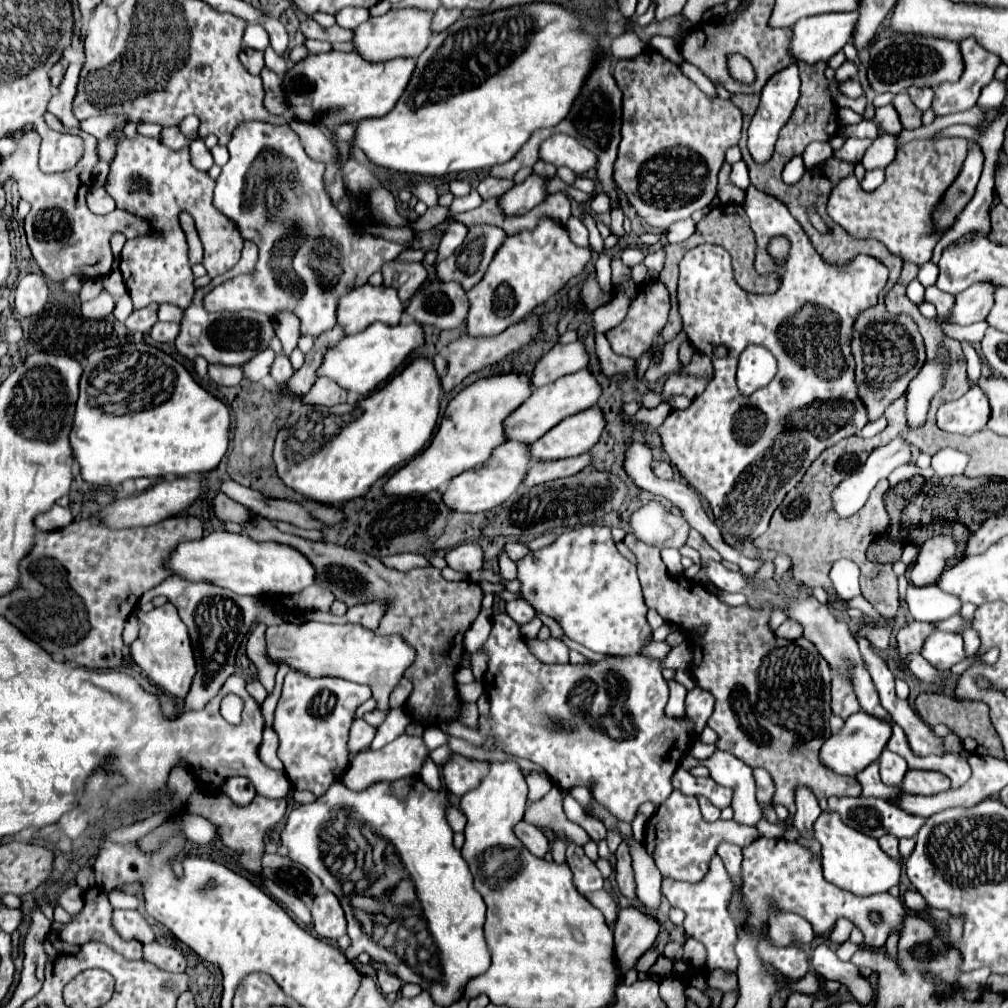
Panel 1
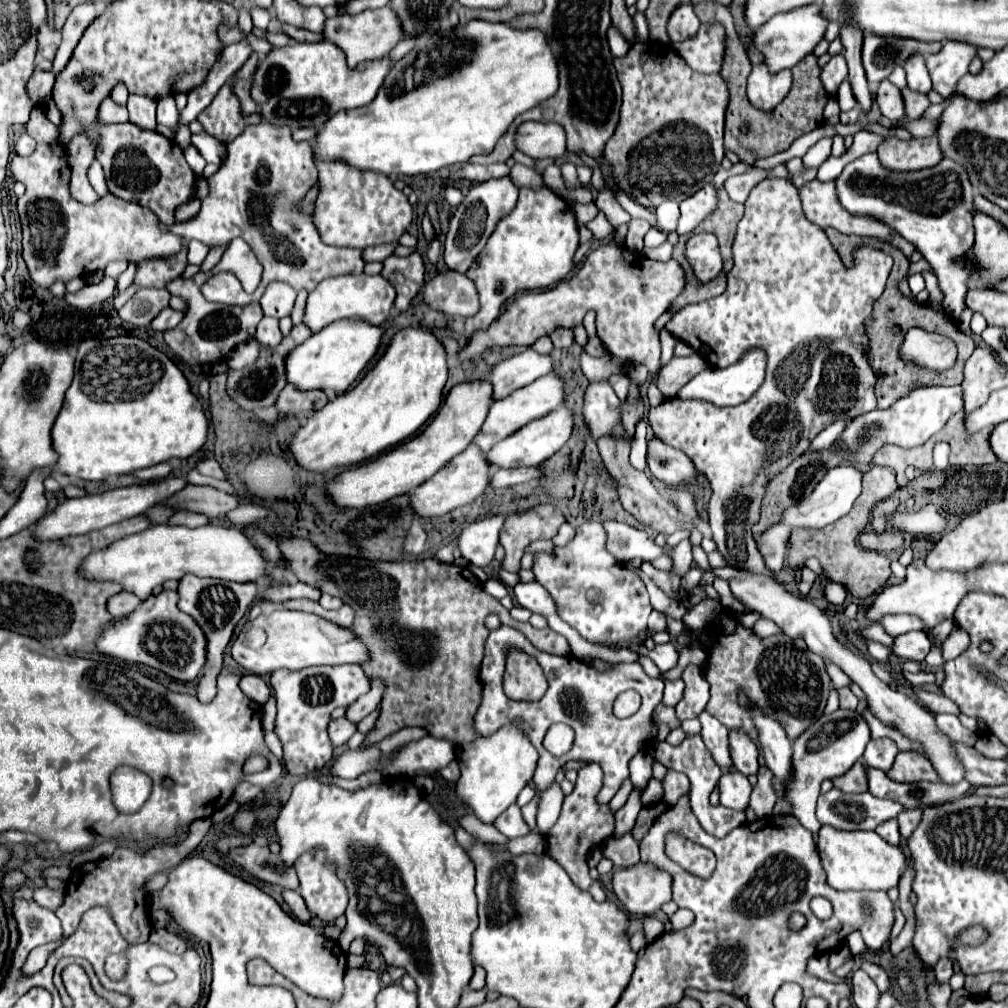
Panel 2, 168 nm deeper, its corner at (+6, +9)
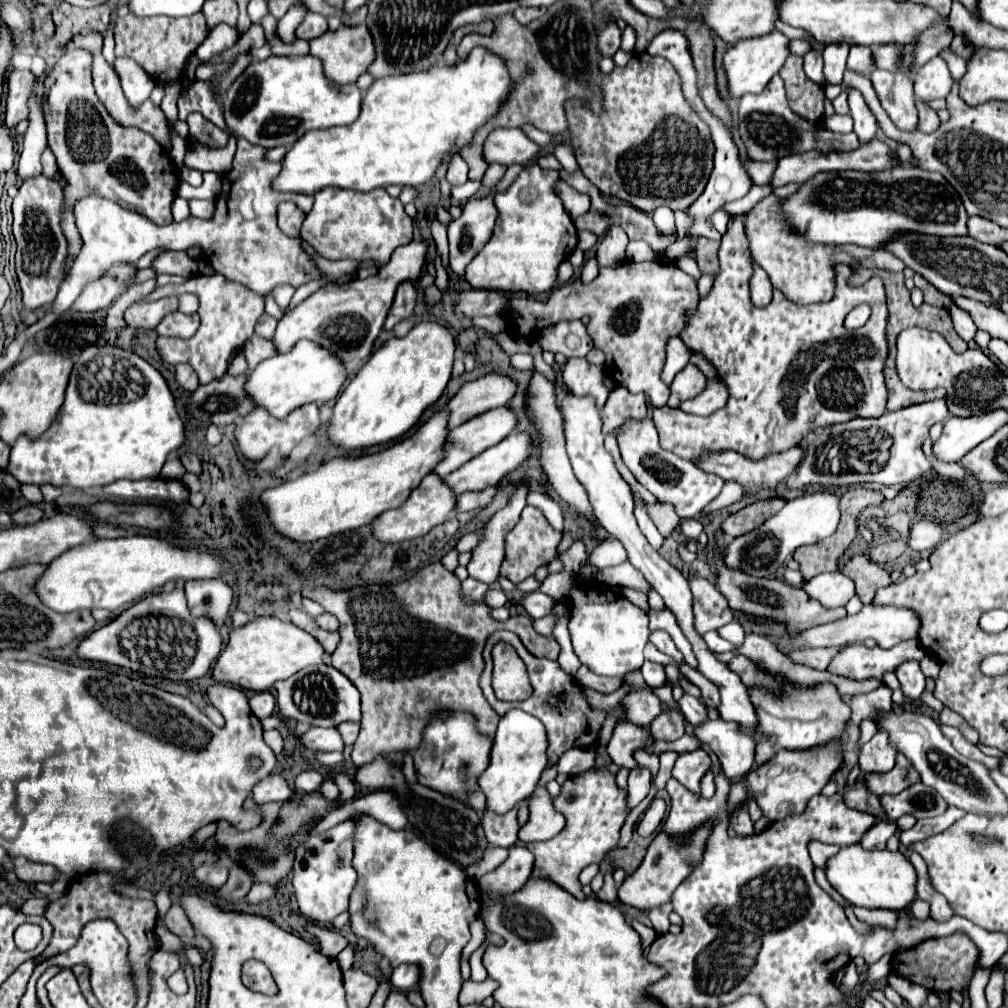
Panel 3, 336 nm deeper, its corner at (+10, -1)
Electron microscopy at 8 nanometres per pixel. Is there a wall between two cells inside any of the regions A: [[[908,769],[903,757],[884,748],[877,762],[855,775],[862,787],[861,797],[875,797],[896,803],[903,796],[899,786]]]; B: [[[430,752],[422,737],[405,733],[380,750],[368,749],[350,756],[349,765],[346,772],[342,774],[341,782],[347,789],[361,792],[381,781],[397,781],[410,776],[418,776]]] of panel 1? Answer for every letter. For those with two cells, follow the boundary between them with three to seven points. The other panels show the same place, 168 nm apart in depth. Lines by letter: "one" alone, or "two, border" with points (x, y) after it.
A: two, border (877, 762), (879, 777), (886, 784), (898, 786)
B: one

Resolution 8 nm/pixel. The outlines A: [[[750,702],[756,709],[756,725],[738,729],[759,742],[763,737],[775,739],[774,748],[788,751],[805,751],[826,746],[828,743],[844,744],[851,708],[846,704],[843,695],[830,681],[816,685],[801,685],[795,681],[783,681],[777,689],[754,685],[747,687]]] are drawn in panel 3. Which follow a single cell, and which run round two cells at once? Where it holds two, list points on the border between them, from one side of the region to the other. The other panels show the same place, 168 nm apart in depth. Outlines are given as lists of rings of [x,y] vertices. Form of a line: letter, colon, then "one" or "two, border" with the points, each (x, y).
A: one

